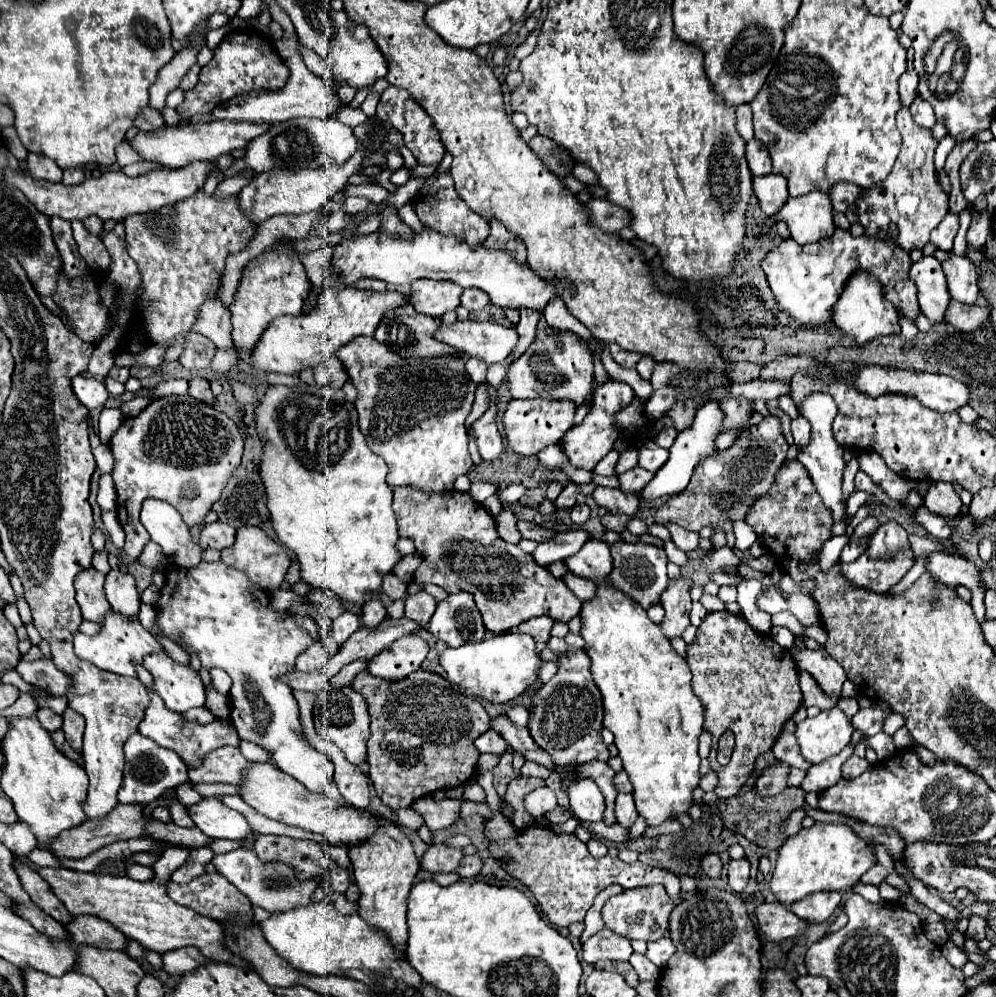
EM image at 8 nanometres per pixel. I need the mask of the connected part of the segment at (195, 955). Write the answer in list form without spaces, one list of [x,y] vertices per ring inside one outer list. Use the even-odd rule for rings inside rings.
[[[179,948],[179,950],[169,950],[161,954],[163,958],[163,970],[167,974],[185,974],[189,970],[195,970],[201,966],[207,958],[195,950],[195,948]]]

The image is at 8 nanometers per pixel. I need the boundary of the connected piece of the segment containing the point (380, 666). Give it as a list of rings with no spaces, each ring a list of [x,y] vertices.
[[[403,636],[395,640],[391,646],[381,650],[371,662],[369,662],[369,672],[375,674],[381,680],[403,680],[411,672],[421,668],[421,662],[425,660],[429,648],[425,640],[419,636]]]

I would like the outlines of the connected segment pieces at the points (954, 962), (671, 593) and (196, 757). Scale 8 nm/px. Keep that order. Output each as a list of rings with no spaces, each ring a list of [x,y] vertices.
[[[951,940],[941,946],[941,952],[943,952],[943,956],[949,960],[949,964],[951,964],[953,968],[961,968],[961,966],[967,962],[967,956],[965,956]]]
[[[687,578],[671,580],[669,588],[661,594],[661,604],[665,608],[665,618],[659,624],[663,634],[669,640],[683,636],[683,632],[689,626],[689,610],[691,610],[689,580]]]
[[[135,662],[135,672],[137,672],[137,678],[145,684],[147,692],[149,692],[149,706],[145,710],[145,718],[143,722],[139,724],[139,732],[147,738],[151,738],[153,742],[157,742],[159,746],[167,748],[167,750],[173,750],[177,752],[185,762],[187,766],[199,766],[201,758],[215,750],[215,748],[221,748],[221,746],[239,746],[239,734],[235,734],[235,728],[231,726],[229,720],[215,720],[207,726],[199,726],[195,722],[187,722],[181,714],[175,714],[175,712],[169,712],[163,704],[163,700],[157,696],[157,692],[153,690],[153,680],[151,680],[151,674],[147,674],[147,670]]]

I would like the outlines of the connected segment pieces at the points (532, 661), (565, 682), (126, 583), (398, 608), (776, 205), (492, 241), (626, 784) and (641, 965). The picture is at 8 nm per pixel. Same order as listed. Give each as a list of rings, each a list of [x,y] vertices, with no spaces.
[[[507,632],[481,642],[467,642],[459,648],[447,648],[441,654],[441,666],[449,680],[453,680],[467,694],[487,700],[491,704],[507,704],[525,690],[539,686],[539,666],[543,664],[535,650],[535,640],[529,634]]]
[[[561,638],[549,640],[551,650],[565,652],[559,658],[559,672],[547,684],[543,684],[533,696],[533,708],[529,718],[529,734],[539,748],[551,754],[553,764],[573,766],[579,762],[607,760],[609,750],[603,744],[603,704],[601,694],[591,678],[591,658],[585,650],[577,650],[565,644]]]
[[[111,570],[107,574],[105,594],[111,608],[117,614],[123,614],[127,618],[135,618],[139,614],[141,598],[139,598],[139,592],[135,588],[135,580],[131,574],[121,574],[119,570]]]
[[[383,594],[381,602],[385,604],[385,608],[387,608],[387,614],[389,614],[391,618],[399,620],[399,618],[403,618],[403,616],[405,616],[405,612],[403,612],[403,600],[399,600],[399,602],[391,602],[391,600],[389,600],[389,598]]]
[[[773,172],[765,174],[765,176],[755,176],[753,190],[755,190],[755,196],[759,200],[761,210],[767,216],[773,216],[789,196],[785,178],[781,174],[773,174]]]
[[[491,222],[491,234],[489,234],[485,246],[495,246],[497,242],[507,242],[507,240],[513,240],[513,238],[515,238],[515,234],[511,234],[509,230],[505,230],[503,224]]]
[[[621,770],[621,772],[615,774],[613,784],[615,784],[615,790],[617,790],[617,792],[631,792],[631,782],[629,782],[625,770]]]
[[[633,954],[629,958],[629,962],[631,962],[631,966],[635,968],[635,972],[639,974],[641,980],[657,980],[659,978],[659,968],[651,960],[647,960],[645,956]]]

